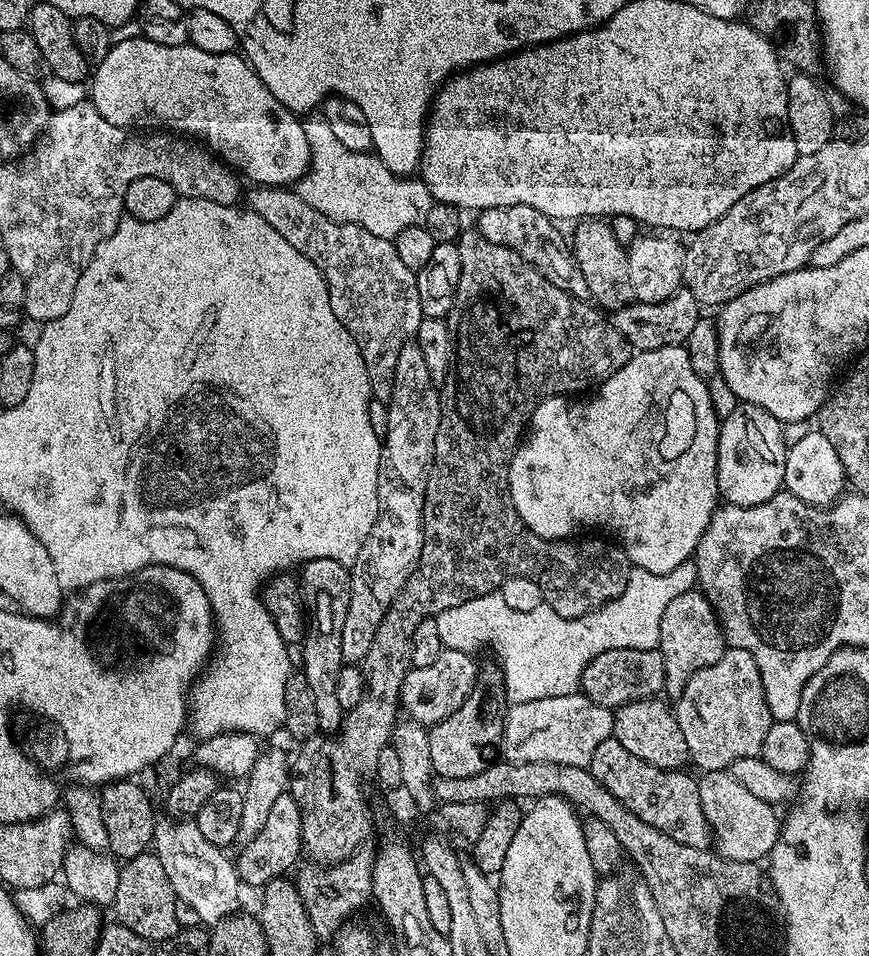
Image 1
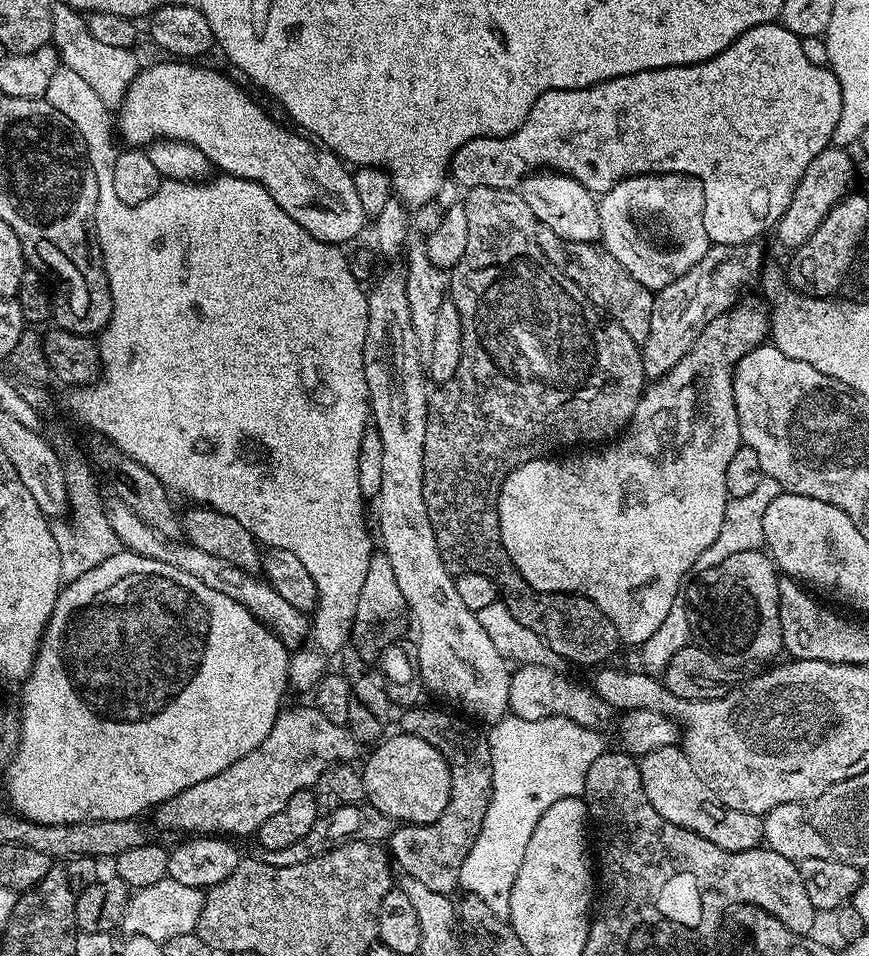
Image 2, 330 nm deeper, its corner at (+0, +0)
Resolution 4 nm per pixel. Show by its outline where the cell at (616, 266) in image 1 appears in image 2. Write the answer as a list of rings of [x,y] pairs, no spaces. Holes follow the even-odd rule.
[[[541,170],[521,180],[518,191],[526,206],[530,206],[530,214],[534,214],[537,224],[550,226],[558,238],[566,238],[574,242],[596,244],[600,240],[600,209],[597,197],[582,182],[560,172]]]

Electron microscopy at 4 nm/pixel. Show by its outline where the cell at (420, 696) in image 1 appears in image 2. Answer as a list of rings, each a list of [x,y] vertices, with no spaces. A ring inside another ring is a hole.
[[[524,662],[520,669],[511,673],[510,698],[508,707],[511,715],[523,720],[541,720],[551,716],[561,716],[567,720],[573,720],[581,724],[583,728],[603,729],[603,724],[611,716],[614,716],[614,709],[602,698],[598,698],[591,687],[583,688],[572,680],[567,680],[560,672],[540,664],[544,662]]]

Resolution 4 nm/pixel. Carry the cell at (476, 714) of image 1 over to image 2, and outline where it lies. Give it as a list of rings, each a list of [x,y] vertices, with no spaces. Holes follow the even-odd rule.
[[[395,735],[381,739],[369,751],[373,752],[362,767],[367,803],[400,824],[434,822],[446,810],[446,802],[450,802],[448,760],[430,742],[422,742],[422,738]]]

